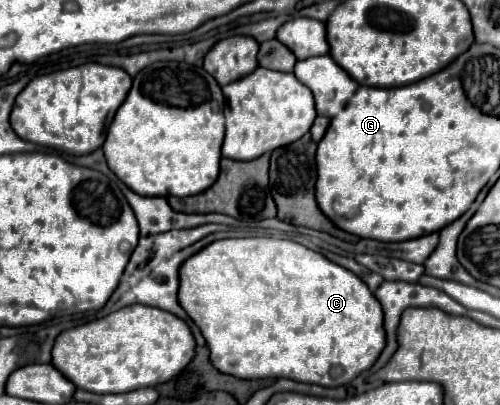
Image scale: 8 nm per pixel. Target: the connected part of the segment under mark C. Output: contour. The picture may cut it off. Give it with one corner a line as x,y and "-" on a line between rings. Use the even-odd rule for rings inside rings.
229,238
229,240
217,240
217,242
209,244
209,246
205,246
205,248
203,248
201,252
197,252
195,256
191,256
191,258
187,260
187,264
181,266
179,280
181,280
181,284
179,284
179,304
181,304
183,310
189,314
189,318
199,326
199,330
203,332
203,336
205,336
205,332
207,332
207,344
209,344
209,350
211,350
211,362
215,364
217,370
221,370
221,372
225,372
225,374
231,374
231,376
237,376
237,378
291,378
291,380
297,380
297,382
321,384
321,386
335,388
335,386
343,386
343,384
351,382
351,380
357,378
361,372
369,370
369,368
377,362
377,358
381,356
383,344
387,344
387,336
383,336
383,310
379,308
379,300
375,300
375,296
373,296
373,292
367,288
367,284
365,284
363,280
359,280
353,272
349,272
347,268
329,262
323,254
317,254
317,252
313,252
313,250
309,250
309,248
305,248
305,246
301,246
301,244
297,244
297,242
291,242
291,240
277,240
277,238

